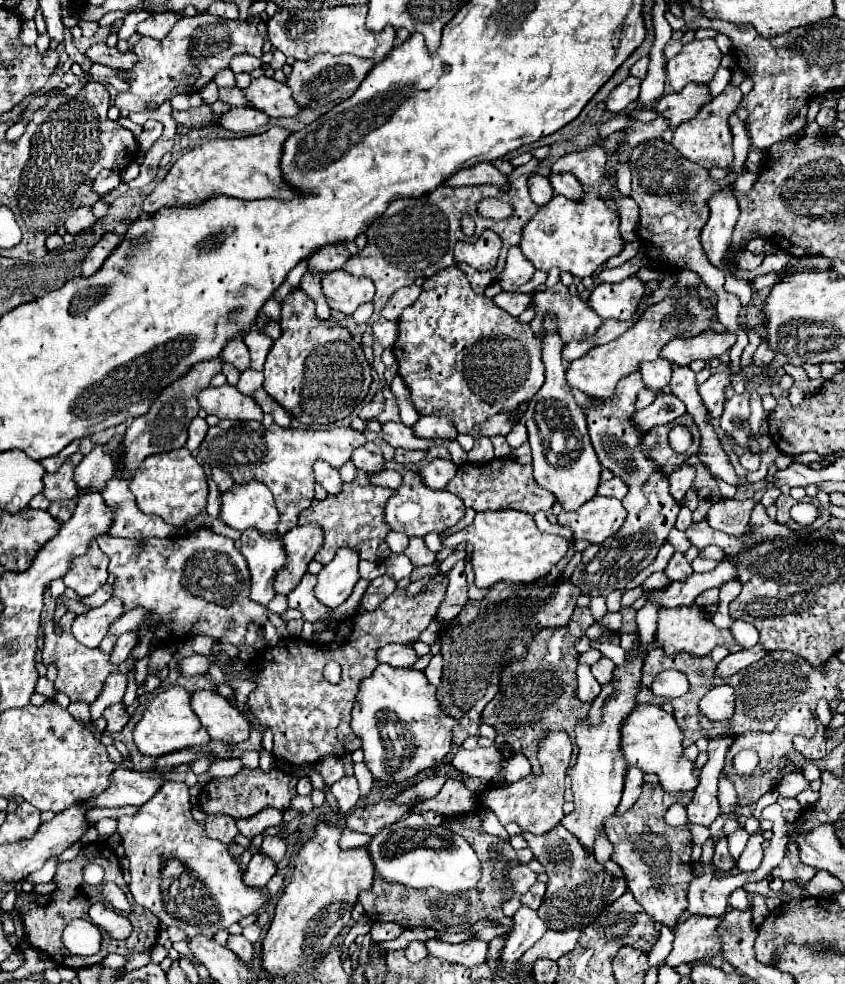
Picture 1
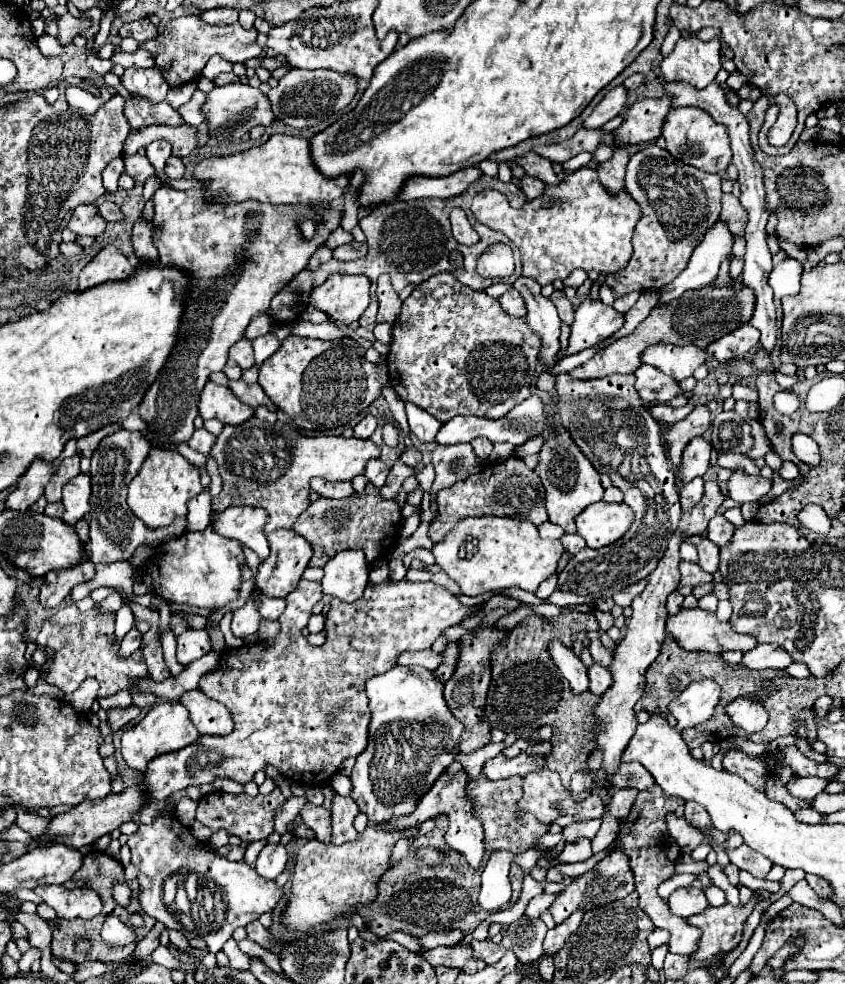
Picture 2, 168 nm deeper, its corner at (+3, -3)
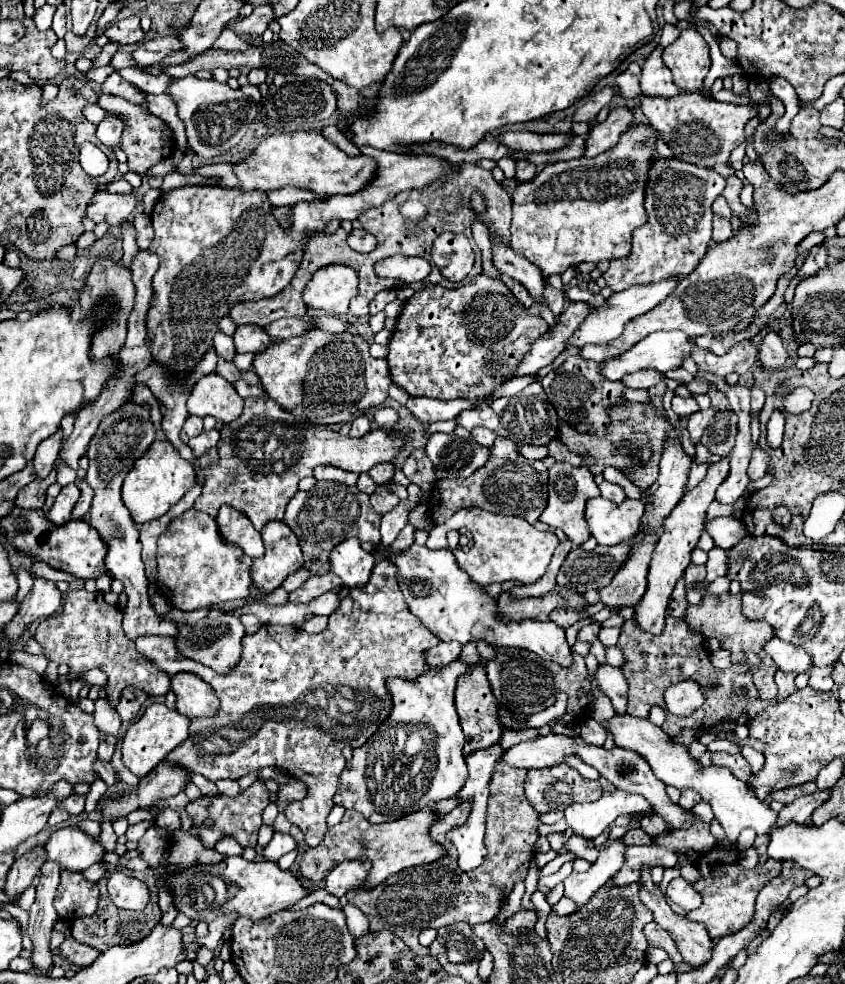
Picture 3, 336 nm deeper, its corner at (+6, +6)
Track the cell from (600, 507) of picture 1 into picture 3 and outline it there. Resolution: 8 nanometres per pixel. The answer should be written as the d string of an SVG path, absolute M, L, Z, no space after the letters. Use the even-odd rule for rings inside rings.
M594 497L586 501L586 523L598 545L616 545L640 531L644 503L638 499L624 499L622 503Z

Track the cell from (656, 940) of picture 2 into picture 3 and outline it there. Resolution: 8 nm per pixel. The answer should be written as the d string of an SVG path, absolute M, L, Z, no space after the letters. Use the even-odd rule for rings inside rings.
M650 921L650 923L644 927L643 932L644 935L646 935L646 939L648 939L648 945L650 945L650 947L662 947L662 949L668 951L668 955L670 955L670 959L672 959L674 963L682 963L680 951L676 949L672 937L670 937L662 927L658 927L654 921Z

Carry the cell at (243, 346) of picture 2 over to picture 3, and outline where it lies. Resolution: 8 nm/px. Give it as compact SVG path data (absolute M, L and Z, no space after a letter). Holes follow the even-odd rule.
M240 325L234 333L236 353L262 353L270 345L270 337L262 327Z

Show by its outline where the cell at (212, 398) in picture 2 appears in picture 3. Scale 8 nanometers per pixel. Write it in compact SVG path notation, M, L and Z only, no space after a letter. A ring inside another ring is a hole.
M216 373L198 379L188 395L190 415L214 415L222 423L230 423L240 417L242 407L244 399L224 377Z

